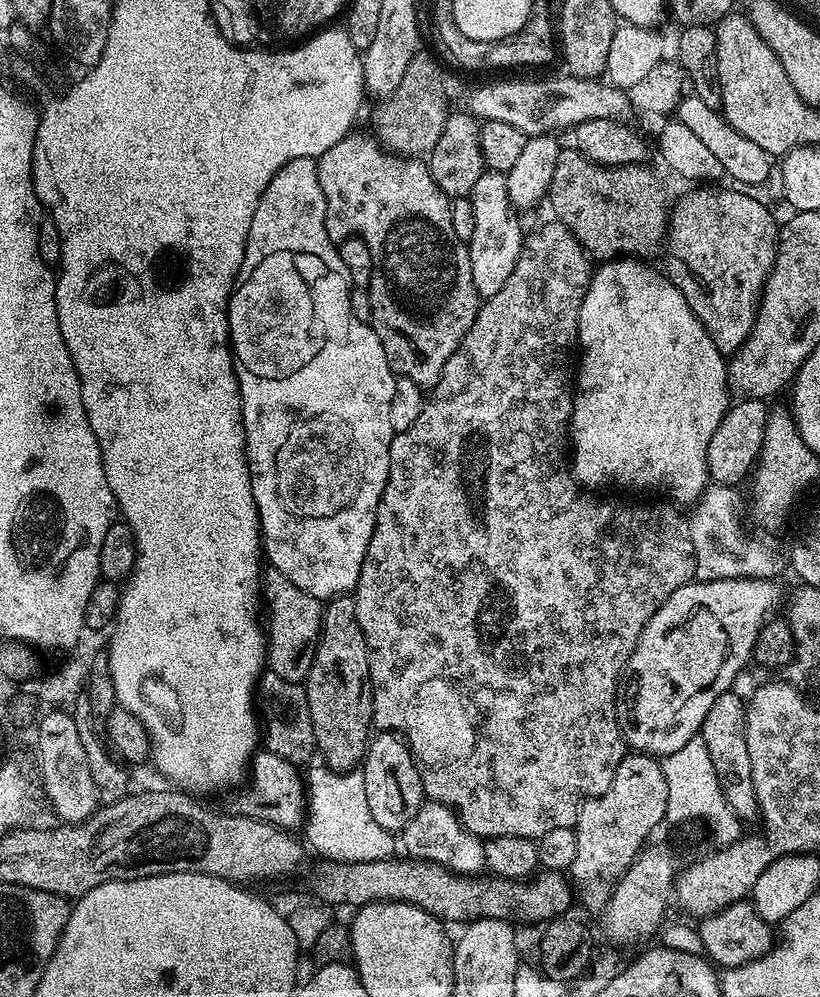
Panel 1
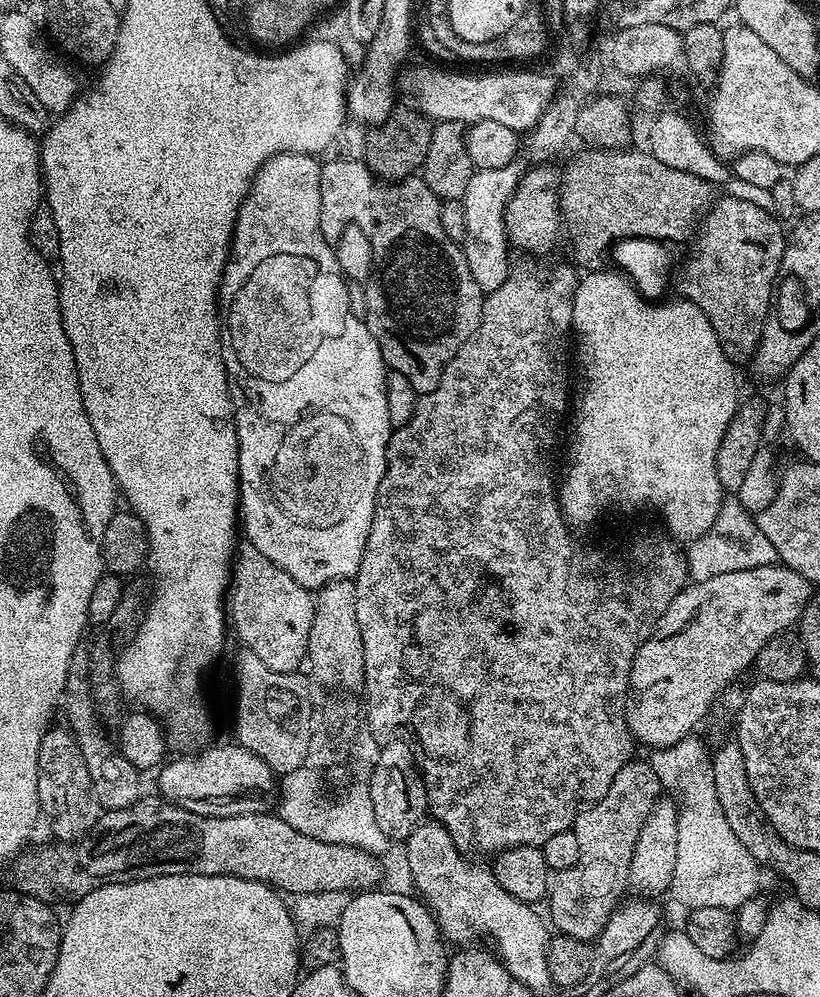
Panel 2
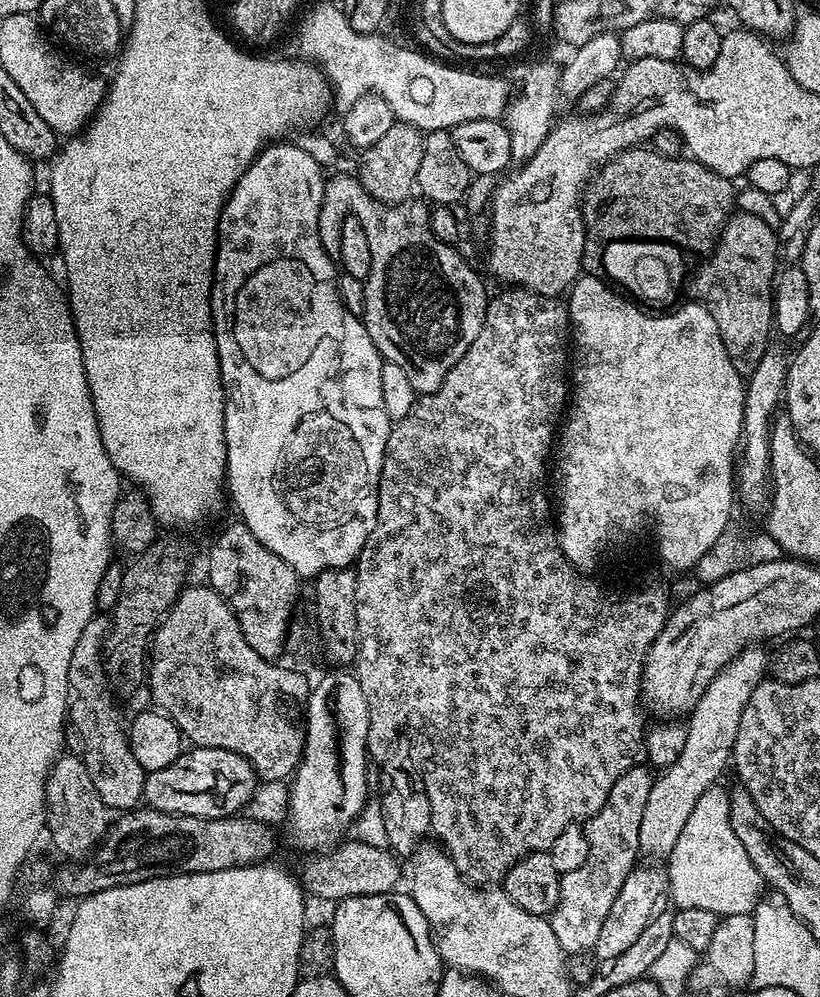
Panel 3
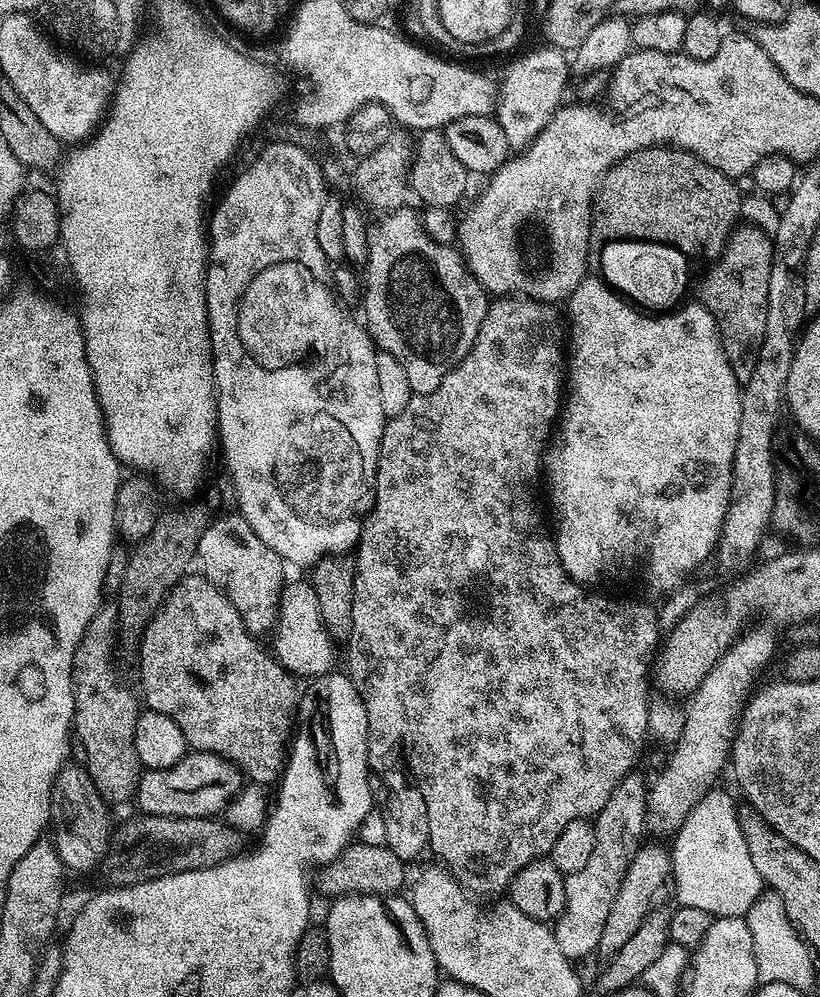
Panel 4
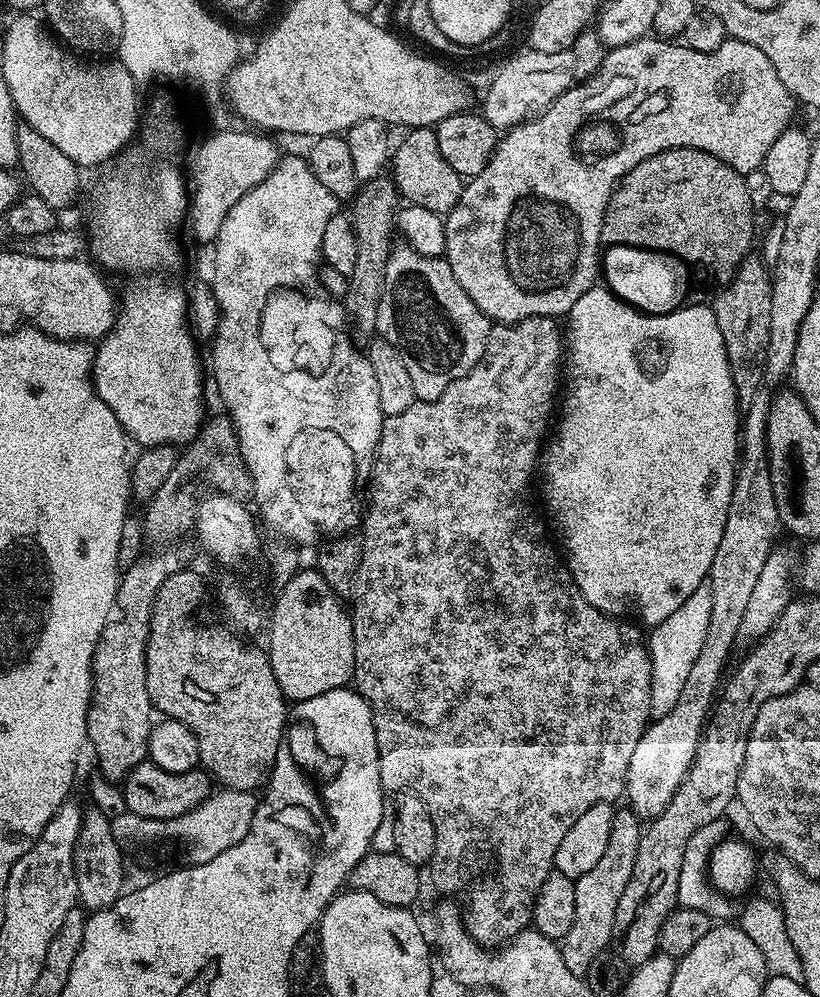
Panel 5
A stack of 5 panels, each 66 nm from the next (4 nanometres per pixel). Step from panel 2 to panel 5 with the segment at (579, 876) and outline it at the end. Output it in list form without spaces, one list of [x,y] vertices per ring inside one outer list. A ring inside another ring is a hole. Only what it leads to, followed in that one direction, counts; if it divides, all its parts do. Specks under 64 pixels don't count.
[[[631,810],[617,811],[610,826],[610,840],[606,842],[606,850],[602,858],[586,874],[576,879],[574,890],[574,926],[566,938],[559,941],[560,953],[566,962],[570,974],[584,978],[590,970],[590,962],[594,958],[605,955],[608,942],[612,934],[617,931],[615,926],[615,911],[621,899],[622,890],[630,879],[634,869],[634,860],[637,857],[640,845],[642,822],[637,819]]]

